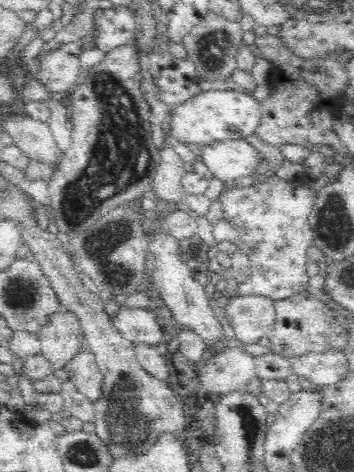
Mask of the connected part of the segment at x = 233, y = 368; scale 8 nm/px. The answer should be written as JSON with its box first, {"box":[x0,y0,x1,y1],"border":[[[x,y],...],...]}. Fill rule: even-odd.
{"box":[195,346,256,396],"border":[[[241,346],[230,347],[206,360],[205,366],[195,370],[202,384],[212,396],[232,389],[248,386],[255,376],[256,357]]]}

